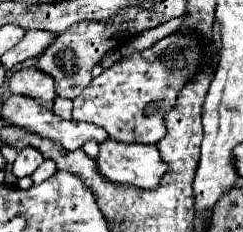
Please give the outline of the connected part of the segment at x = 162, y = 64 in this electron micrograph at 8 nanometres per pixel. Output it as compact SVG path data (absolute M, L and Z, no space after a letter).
M219 21L211 27L211 47L203 43L199 31L175 31L165 39L157 41L153 47L123 57L105 69L99 77L83 89L79 97L73 99L73 119L87 121L103 127L111 139L123 143L157 143L165 137L165 115L171 105L177 103L179 91L207 65L215 67L219 61Z

